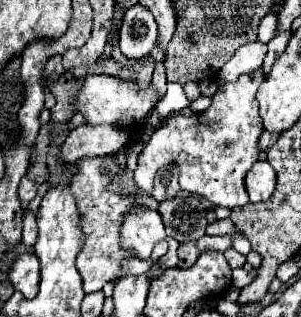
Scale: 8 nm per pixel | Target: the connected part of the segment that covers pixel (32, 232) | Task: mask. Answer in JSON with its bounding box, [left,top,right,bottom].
[22,211,36,247]

